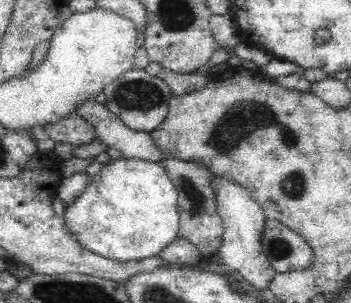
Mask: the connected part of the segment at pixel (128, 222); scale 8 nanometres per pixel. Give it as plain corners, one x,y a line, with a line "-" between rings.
121,157
103,165
99,173
90,179
81,197
67,205
64,225
88,252
119,262
142,261
159,255
178,236
177,199
177,189
163,165

